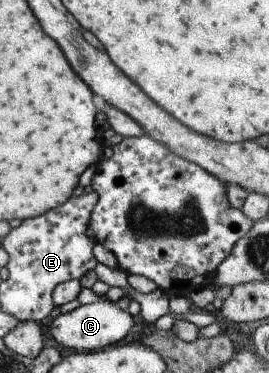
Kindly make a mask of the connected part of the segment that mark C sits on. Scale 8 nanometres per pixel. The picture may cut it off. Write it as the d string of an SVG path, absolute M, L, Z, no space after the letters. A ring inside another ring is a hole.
M96 301L56 315L49 324L49 334L58 346L66 350L92 352L102 346L120 342L130 332L133 324L132 316L127 311L120 310L111 301Z

